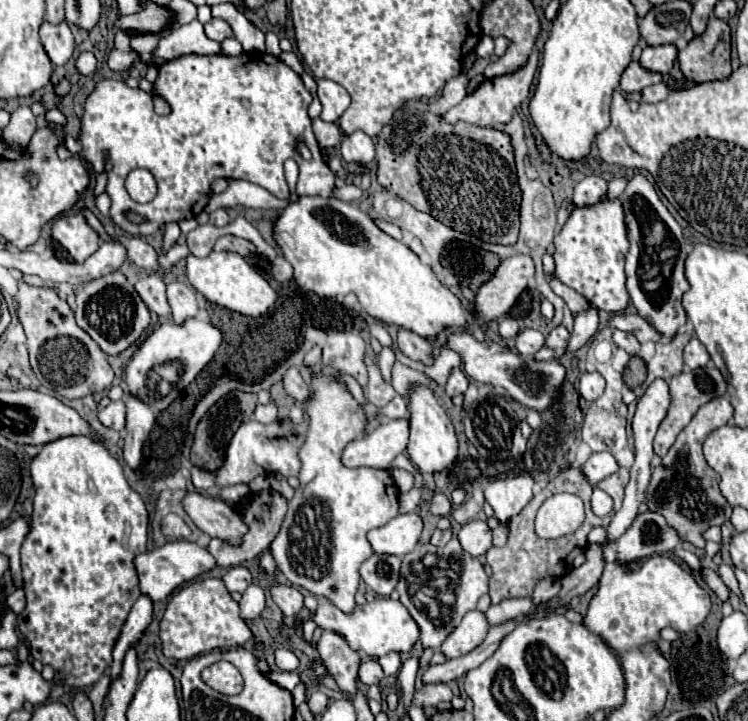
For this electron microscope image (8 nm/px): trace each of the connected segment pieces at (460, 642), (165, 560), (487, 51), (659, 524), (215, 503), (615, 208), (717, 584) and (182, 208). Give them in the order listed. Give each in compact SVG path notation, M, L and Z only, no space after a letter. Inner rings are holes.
M470 611L464 615L462 623L444 639L440 645L446 659L456 659L466 653L470 653L474 647L478 647L488 633L488 621L484 613Z
M170 541L164 547L140 553L134 559L134 567L138 573L138 581L140 581L140 593L150 597L152 601L164 601L176 587L210 571L214 565L216 565L214 557L206 549L190 541Z
M486 35L486 37L482 37L474 51L476 51L476 55L480 55L480 57L486 57L486 59L488 59L488 57L492 57L492 51L494 51L494 39L492 39L492 37L488 37L488 35Z
M656 511L640 513L628 531L604 551L606 561L638 561L656 553L668 553L682 543L682 537L668 525L664 515Z
M188 491L182 499L182 505L194 525L210 537L238 543L238 539L246 533L246 525L238 519L238 513L220 499L206 497L198 491Z
M600 201L592 207L576 207L568 217L562 231L554 237L556 253L556 275L558 279L578 291L582 297L590 301L590 305L602 311L624 311L630 303L630 295L626 291L626 273L624 273L624 257L628 251L626 225L622 215L620 201Z
M704 569L702 571L702 577L704 577L704 581L706 581L706 585L720 597L720 601L724 601L724 603L728 603L730 601L730 589L728 589L728 585L720 579L720 575L716 573L716 571L712 571L712 569Z
M244 53L238 57L182 55L178 59L164 63L158 69L158 79L154 81L150 93L142 89L132 91L128 85L124 85L124 81L98 83L86 101L86 113L80 125L82 135L78 141L82 143L82 157L92 165L94 173L102 173L106 161L110 161L114 167L108 173L108 185L106 185L106 193L112 201L112 211L110 211L112 221L128 233L146 237L156 233L160 225L166 225L170 221L190 219L196 217L200 211L204 211L212 193L210 185L218 177L244 179L264 187L278 199L288 199L288 185L284 179L284 161L288 157L292 157L300 167L298 195L332 197L336 175L322 159L320 147L312 133L312 121L306 113L310 103L312 95L304 87L302 77L274 55L268 53L256 53L256 55ZM154 97L160 97L170 105L168 115L154 113ZM296 137L302 137L308 149L312 151L310 161L304 161L300 153L296 153L294 149ZM136 167L148 169L158 183L158 195L144 205L134 203L124 189L126 175ZM128 213L140 215L144 223L132 223L130 219L126 219Z

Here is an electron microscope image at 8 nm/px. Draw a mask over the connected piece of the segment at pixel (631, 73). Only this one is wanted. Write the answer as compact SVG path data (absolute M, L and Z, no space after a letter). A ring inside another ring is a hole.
M632 61L632 63L624 69L624 73L622 73L620 87L622 87L626 93L632 93L632 91L642 91L644 87L654 85L654 83L660 83L660 81L662 81L662 75L660 75L660 73L648 71L648 69L644 69L638 61Z

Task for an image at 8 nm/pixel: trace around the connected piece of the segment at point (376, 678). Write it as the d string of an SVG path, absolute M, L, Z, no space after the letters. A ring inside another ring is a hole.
M368 659L368 661L360 663L358 679L362 683L366 683L366 685L378 685L384 679L384 673L382 673L382 667L378 665L378 661L376 659Z

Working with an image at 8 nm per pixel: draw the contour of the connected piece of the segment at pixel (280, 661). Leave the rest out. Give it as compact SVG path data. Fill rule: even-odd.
M276 649L274 655L276 655L276 665L278 665L282 671L296 671L296 669L300 667L298 657L296 657L290 649Z

